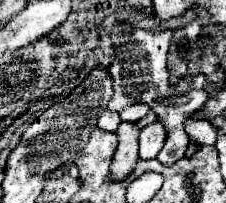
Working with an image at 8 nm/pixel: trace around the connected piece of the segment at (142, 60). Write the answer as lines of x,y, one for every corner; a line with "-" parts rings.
116,22
112,26
112,42
114,44
114,60
110,64
110,76
114,80
114,96
108,102
108,110
122,112
132,102
144,102
156,110
160,124
166,128
166,142
158,154
162,164
174,164
186,154
188,134
184,132
184,120
192,116
194,110
202,108
208,100
206,90
190,90
180,98
172,98
172,86
168,82
168,50
172,42
172,30
148,30
132,26
130,22

